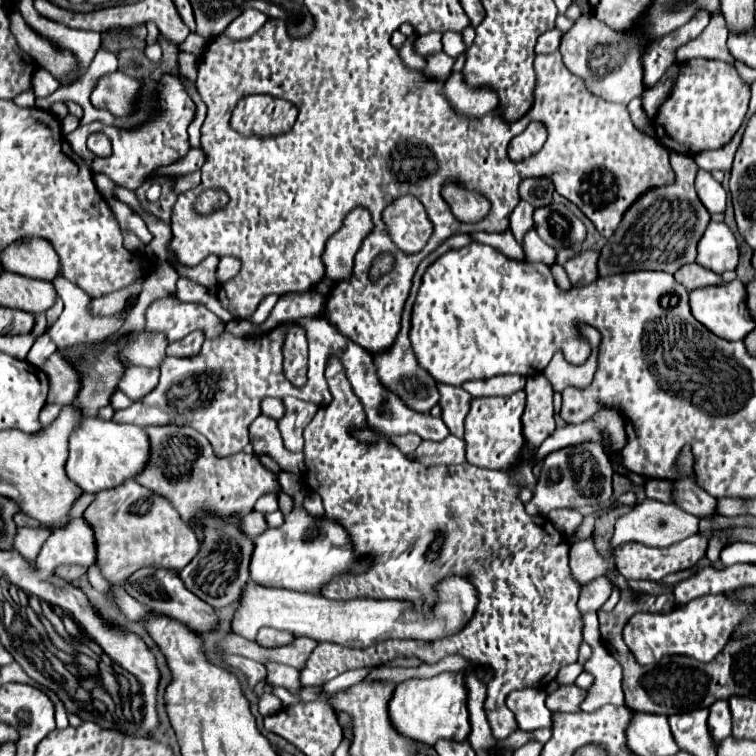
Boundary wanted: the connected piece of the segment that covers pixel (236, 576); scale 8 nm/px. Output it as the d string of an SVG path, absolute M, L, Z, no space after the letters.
M208 518L208 522L204 524L204 546L198 548L198 554L192 558L188 566L178 570L178 576L184 582L184 586L190 586L190 590L198 598L208 602L216 610L224 608L234 600L238 600L242 590L250 582L248 566L252 550L254 542L240 530L240 522L230 524L230 522L216 522L216 518Z

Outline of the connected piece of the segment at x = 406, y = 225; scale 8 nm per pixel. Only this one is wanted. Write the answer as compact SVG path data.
M400 196L384 210L384 222L400 250L420 252L432 236L432 222L416 196Z

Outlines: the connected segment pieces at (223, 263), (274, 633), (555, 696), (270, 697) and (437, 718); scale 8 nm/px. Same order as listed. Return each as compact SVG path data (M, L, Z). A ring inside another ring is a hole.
M231 256L221 257L216 271L218 282L220 284L227 282L239 272L240 268L241 262L237 258Z
M264 628L258 632L256 642L264 648L278 648L278 646L286 646L294 640L292 634L284 632L284 630L272 630L272 628Z
M558 686L556 692L550 692L546 698L546 708L550 712L580 712L580 702L584 700L586 690L578 686Z
M267 684L264 688L264 694L258 698L259 712L265 717L279 712L281 707L282 702L272 694L272 686Z
M444 672L428 680L406 680L398 684L390 700L390 718L400 734L430 746L434 746L440 738L462 742L470 734L466 702L468 690L464 686L464 674Z

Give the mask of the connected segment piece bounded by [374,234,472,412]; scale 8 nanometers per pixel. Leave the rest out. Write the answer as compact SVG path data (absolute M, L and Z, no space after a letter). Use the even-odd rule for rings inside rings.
M455 234L448 238L434 252L424 258L419 264L414 274L414 278L412 279L412 288L404 304L404 310L402 311L402 328L400 328L400 334L398 334L394 346L392 346L390 350L386 350L386 352L374 356L374 362L376 362L376 368L378 368L378 376L380 376L380 380L384 382L384 386L386 386L388 390L396 392L396 394L398 394L410 408L414 408L414 410L418 410L418 412L430 412L430 408L436 406L436 400L438 400L438 396L436 396L436 380L434 380L434 378L432 378L432 376L430 376L430 374L416 362L416 356L412 354L412 344L410 344L410 338L408 338L408 330L410 330L410 314L412 314L412 308L416 300L418 288L420 288L425 271L433 262L447 251L455 248L462 248L471 242L472 238L469 234ZM462 236L467 237L467 243L465 242L465 237Z

